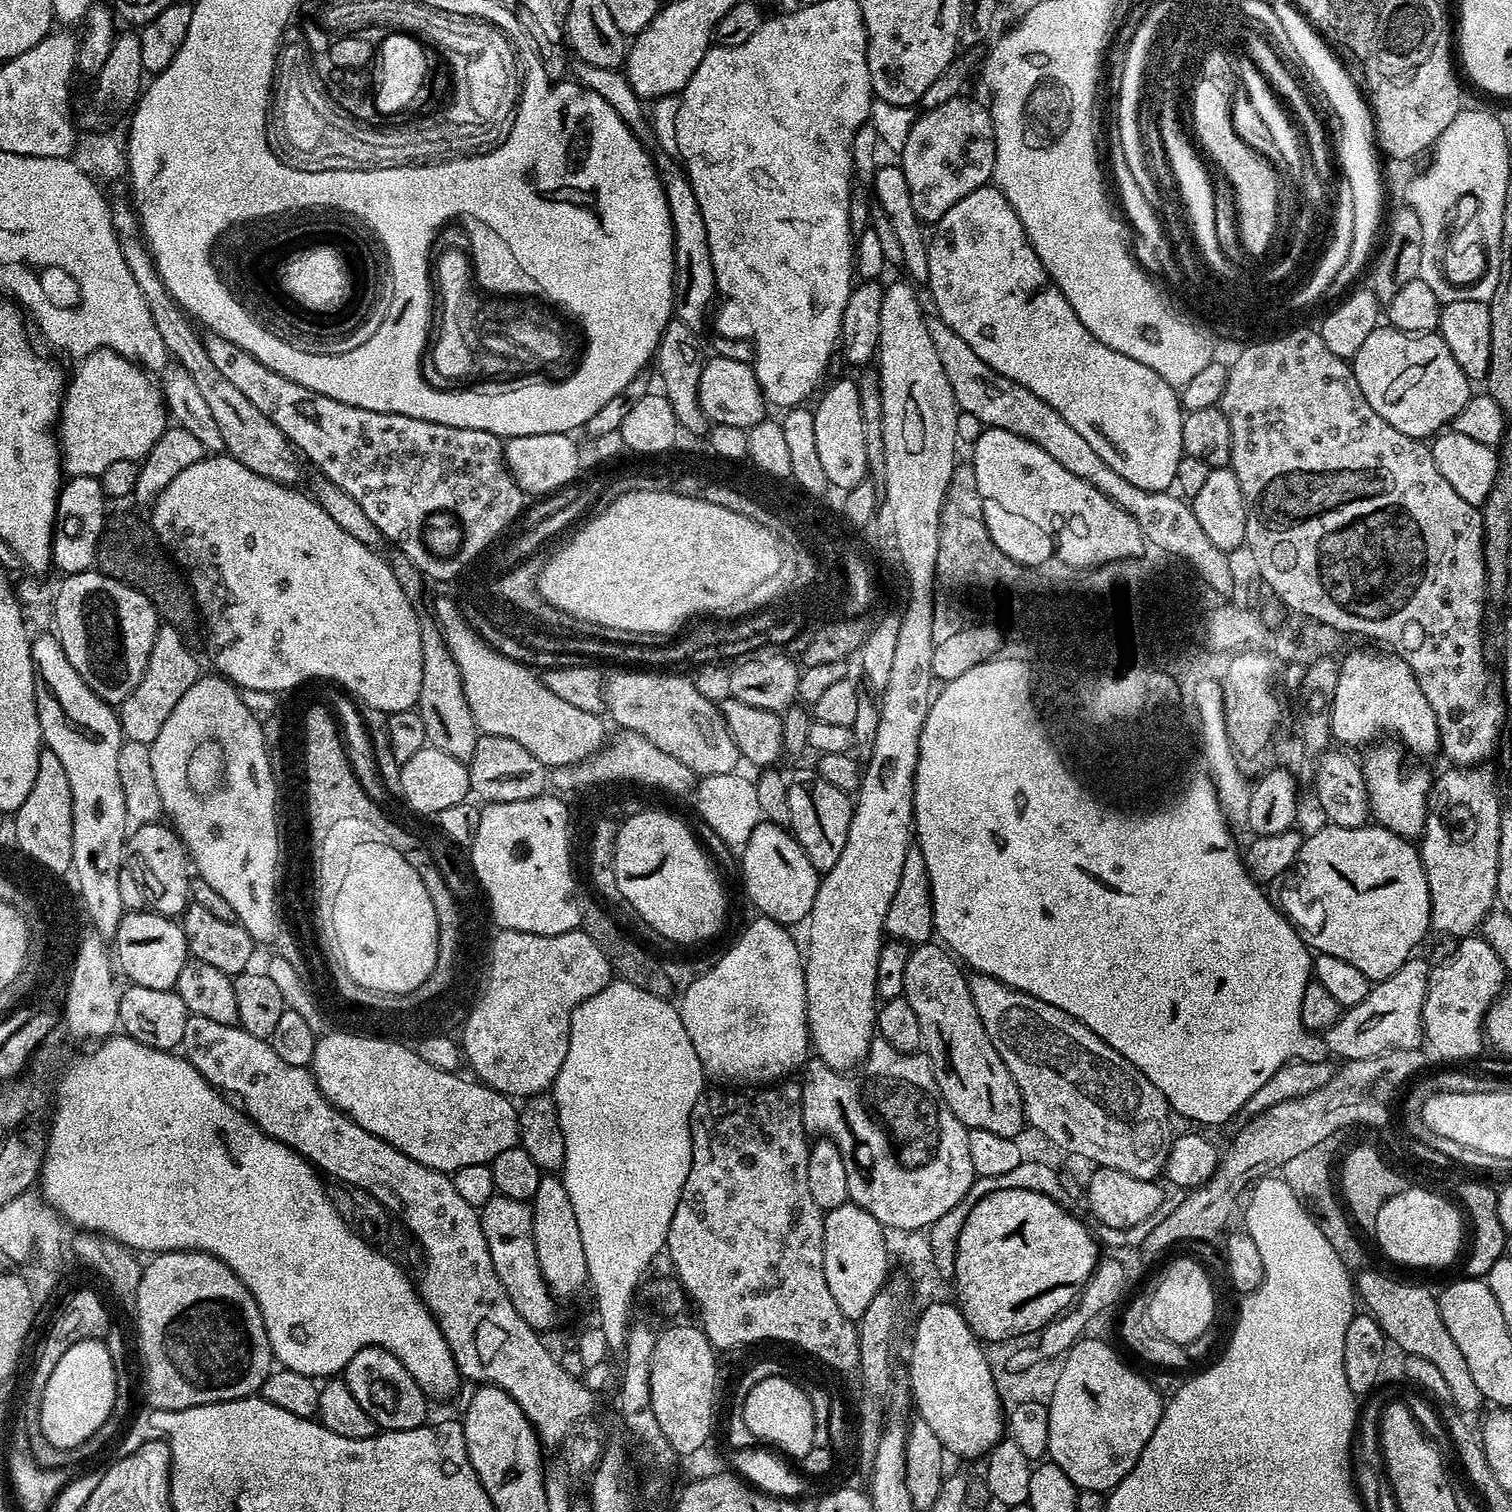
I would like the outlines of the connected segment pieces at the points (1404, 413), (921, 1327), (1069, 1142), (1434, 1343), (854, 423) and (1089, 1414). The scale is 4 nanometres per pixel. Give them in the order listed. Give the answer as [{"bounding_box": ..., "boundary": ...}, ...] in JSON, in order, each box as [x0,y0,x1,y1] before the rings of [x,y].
[{"bounding_box":[1350,326,1474,441],"boundary":[[[1377,326],[1367,335],[1366,342],[1359,347],[1350,363],[1354,378],[1358,378],[1358,386],[1362,386],[1366,402],[1370,402],[1370,406],[1374,406],[1374,411],[1380,417],[1386,418],[1386,422],[1390,422],[1394,430],[1402,430],[1402,434],[1415,440],[1427,441],[1435,437],[1445,426],[1451,425],[1462,406],[1466,406],[1466,402],[1474,395],[1468,375],[1464,373],[1462,366],[1458,366],[1458,362],[1454,362],[1450,346],[1446,346],[1444,339],[1436,332],[1413,334],[1400,332],[1391,326]]]},{"bounding_box":[908,1302,1006,1457],"boundary":[[[952,1302],[929,1303],[924,1310],[912,1332],[912,1357],[908,1360],[908,1384],[912,1387],[912,1400],[920,1411],[917,1412],[919,1419],[924,1420],[930,1430],[934,1430],[934,1438],[938,1438],[945,1453],[983,1457],[1006,1432],[1006,1416],[1002,1408],[1000,1412],[1001,1389],[996,1389],[992,1368],[980,1349],[981,1341],[964,1321],[959,1307]]]},{"bounding_box":[969,973,1174,1180],"boundary":[[[973,973],[969,977],[969,984],[976,1010],[980,1014],[986,1034],[1019,1088],[1025,1121],[1031,1127],[1042,1130],[1042,1134],[1046,1134],[1046,1138],[1050,1138],[1053,1146],[1057,1149],[1064,1148],[1065,1153],[1082,1154],[1083,1157],[1092,1160],[1093,1165],[1122,1170],[1122,1174],[1130,1174],[1134,1178],[1156,1180],[1163,1173],[1170,1141],[1174,1136],[1168,1099],[1162,1094],[1162,1090],[1158,1090],[1158,1086],[1154,1086],[1154,1082],[1150,1082],[1150,1078],[1146,1078],[1146,1074],[1142,1074],[1126,1058],[1122,1058],[1122,1054],[1118,1054],[1118,1050],[1114,1050],[1109,1044],[1102,1042],[1102,1038],[1098,1038],[1098,1034],[1091,1032],[1082,1022],[1078,1022],[1070,1014],[1058,1010],[1058,1006],[1050,1006],[1050,1002],[1042,1002],[1016,988],[1008,987],[990,975]]]},{"bounding_box":[1354,1272,1486,1414],"boundary":[[[1364,1272],[1354,1280],[1354,1288],[1364,1299],[1367,1315],[1372,1316],[1380,1323],[1385,1337],[1393,1340],[1401,1346],[1409,1356],[1421,1356],[1426,1358],[1442,1373],[1446,1387],[1450,1389],[1451,1407],[1465,1414],[1479,1413],[1485,1407],[1486,1401],[1482,1390],[1478,1390],[1474,1378],[1470,1375],[1470,1369],[1466,1367],[1466,1357],[1458,1351],[1458,1345],[1446,1330],[1446,1322],[1442,1322],[1440,1305],[1437,1297],[1432,1296],[1428,1288],[1420,1284],[1407,1284],[1404,1280],[1395,1280],[1384,1272]]]},{"bounding_box":[814,379,868,490],"boundary":[[[855,379],[838,380],[823,389],[824,397],[814,404],[814,439],[818,445],[818,459],[833,489],[847,490],[865,483],[868,476],[866,462],[866,434],[862,430],[860,386]]]},{"bounding_box":[1047,1339,1164,1491],"boundary":[[[1079,1339],[1063,1357],[1057,1385],[1047,1401],[1050,1442],[1047,1459],[1057,1464],[1077,1490],[1112,1491],[1134,1470],[1134,1462],[1146,1450],[1150,1434],[1164,1412],[1160,1396],[1120,1361],[1111,1343]]]}]

